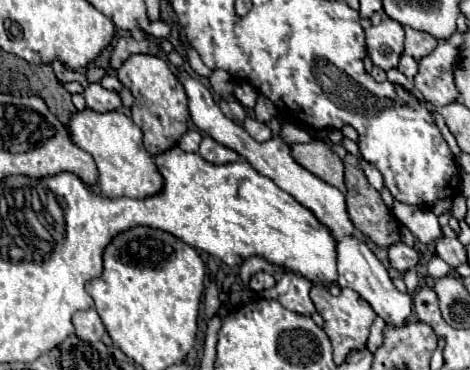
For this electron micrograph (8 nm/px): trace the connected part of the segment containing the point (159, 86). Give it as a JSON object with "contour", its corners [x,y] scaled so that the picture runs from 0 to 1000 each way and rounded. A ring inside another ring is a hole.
{"contour":[[[277,149],[268,170],[251,186],[251,214],[264,235],[272,235],[285,257],[285,278],[277,289],[281,327],[306,359],[306,397],[319,419],[340,419],[370,392],[400,354],[400,268],[387,224],[362,186],[353,165],[323,149]]]}

